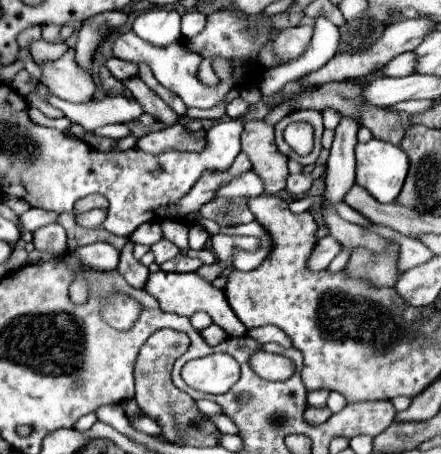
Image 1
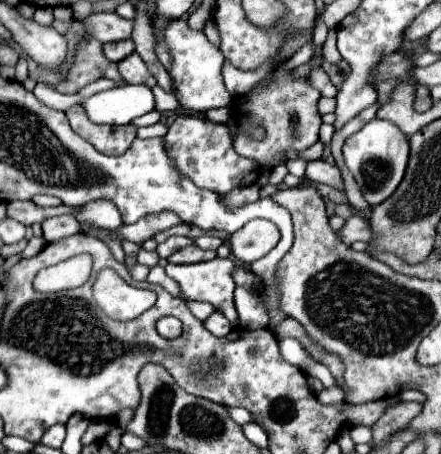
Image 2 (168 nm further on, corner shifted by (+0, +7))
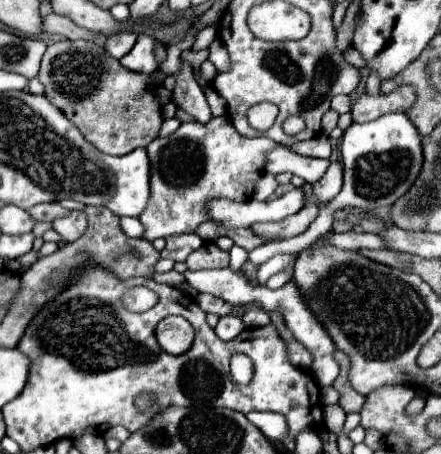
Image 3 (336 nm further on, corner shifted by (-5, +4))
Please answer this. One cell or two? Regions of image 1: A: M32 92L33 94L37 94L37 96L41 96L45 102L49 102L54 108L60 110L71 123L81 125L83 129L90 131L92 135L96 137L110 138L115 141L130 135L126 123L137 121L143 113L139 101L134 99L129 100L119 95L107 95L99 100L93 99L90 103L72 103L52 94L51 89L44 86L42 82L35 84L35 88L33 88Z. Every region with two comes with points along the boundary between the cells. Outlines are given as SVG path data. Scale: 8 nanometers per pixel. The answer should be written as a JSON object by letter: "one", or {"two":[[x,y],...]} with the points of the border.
{"A":{"two":[[125,123],[100,125],[91,132]]}}

